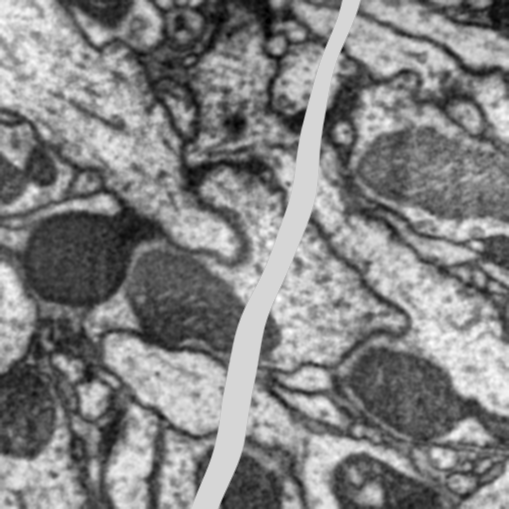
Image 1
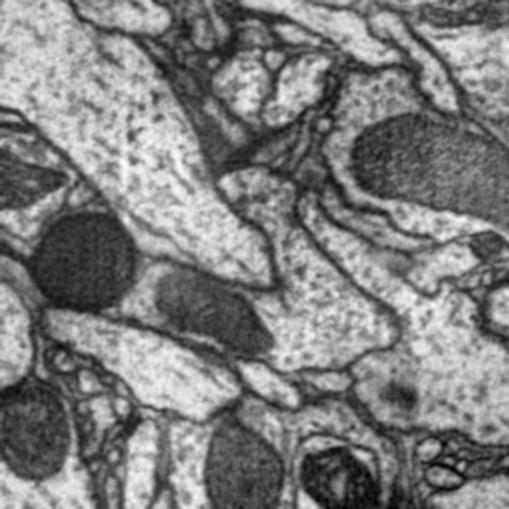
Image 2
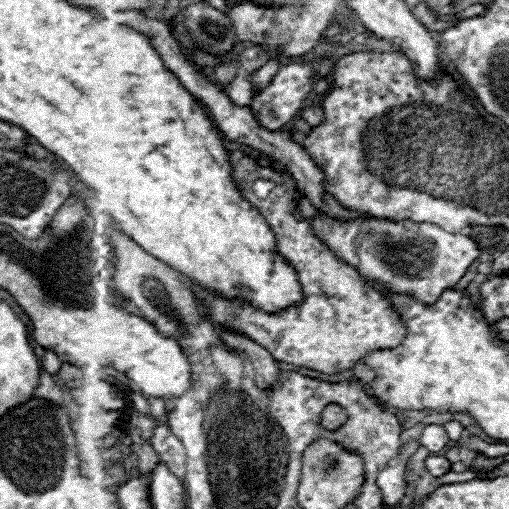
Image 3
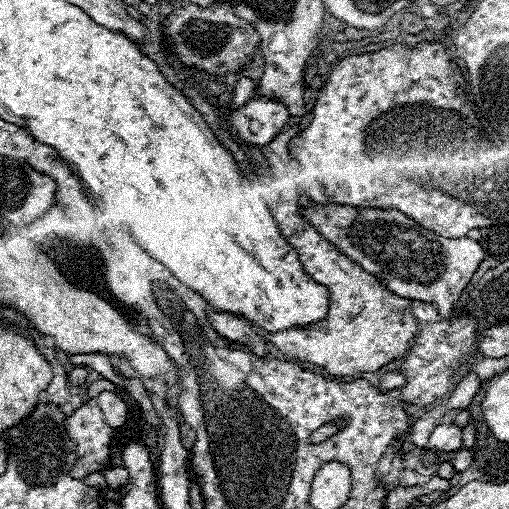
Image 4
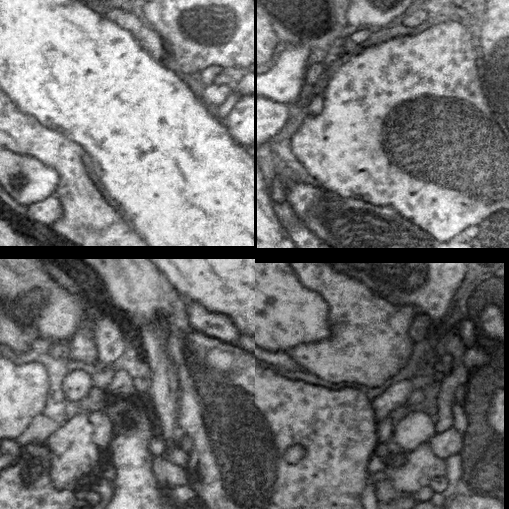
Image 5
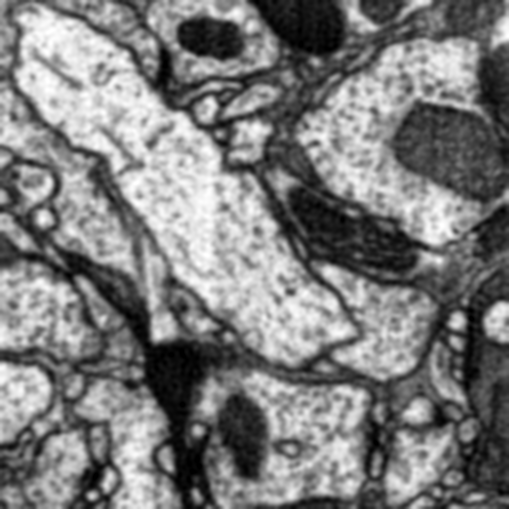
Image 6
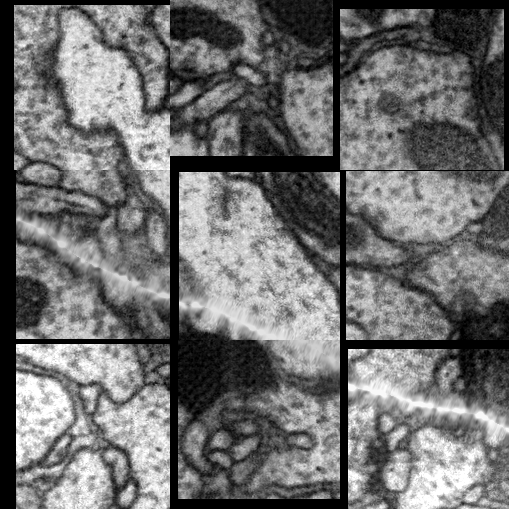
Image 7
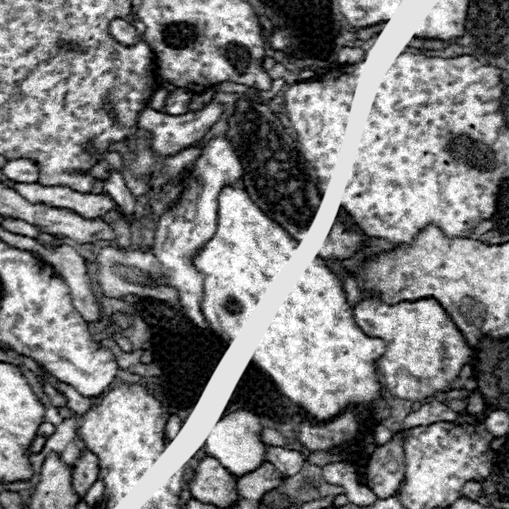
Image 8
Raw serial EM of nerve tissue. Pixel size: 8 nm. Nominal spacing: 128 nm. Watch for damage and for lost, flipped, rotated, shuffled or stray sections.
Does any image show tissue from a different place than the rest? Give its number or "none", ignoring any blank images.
none

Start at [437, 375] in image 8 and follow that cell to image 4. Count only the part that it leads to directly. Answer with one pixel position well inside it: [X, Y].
[369, 327]

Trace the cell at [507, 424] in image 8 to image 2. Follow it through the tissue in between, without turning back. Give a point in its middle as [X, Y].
[428, 450]

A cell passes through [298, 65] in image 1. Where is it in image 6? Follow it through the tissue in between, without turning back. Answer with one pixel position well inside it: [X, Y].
[248, 138]

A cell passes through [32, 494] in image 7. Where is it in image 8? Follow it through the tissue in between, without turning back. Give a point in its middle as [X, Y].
[11, 503]

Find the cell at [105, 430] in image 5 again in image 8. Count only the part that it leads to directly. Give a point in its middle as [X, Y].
[86, 472]

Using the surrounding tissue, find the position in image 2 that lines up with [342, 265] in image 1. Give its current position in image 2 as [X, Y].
[331, 262]

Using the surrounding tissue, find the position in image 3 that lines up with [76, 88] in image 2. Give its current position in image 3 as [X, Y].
[76, 94]

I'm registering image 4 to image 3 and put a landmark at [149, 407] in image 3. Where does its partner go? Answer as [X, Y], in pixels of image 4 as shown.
[156, 412]

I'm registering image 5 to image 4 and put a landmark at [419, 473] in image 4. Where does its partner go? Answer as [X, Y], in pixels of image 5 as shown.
[407, 482]

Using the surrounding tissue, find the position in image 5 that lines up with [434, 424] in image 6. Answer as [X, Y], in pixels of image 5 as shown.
[429, 432]

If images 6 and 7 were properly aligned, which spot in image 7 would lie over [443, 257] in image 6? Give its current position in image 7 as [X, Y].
[442, 255]

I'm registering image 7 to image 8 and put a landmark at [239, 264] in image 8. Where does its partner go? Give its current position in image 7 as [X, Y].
[250, 269]

